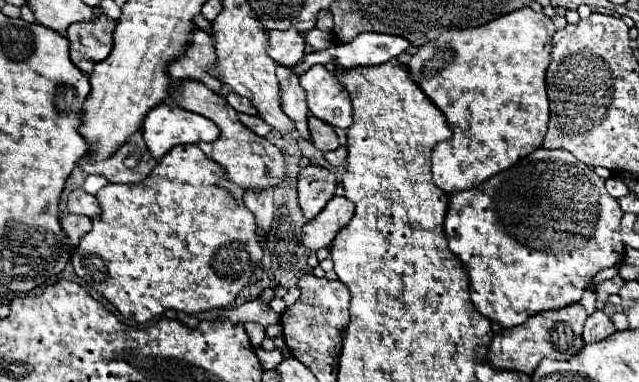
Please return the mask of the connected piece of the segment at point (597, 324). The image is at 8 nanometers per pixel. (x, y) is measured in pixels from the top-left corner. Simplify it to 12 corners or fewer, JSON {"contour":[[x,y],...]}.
{"contour":[[596,311],[588,317],[582,337],[594,343],[610,337],[616,327]]}

